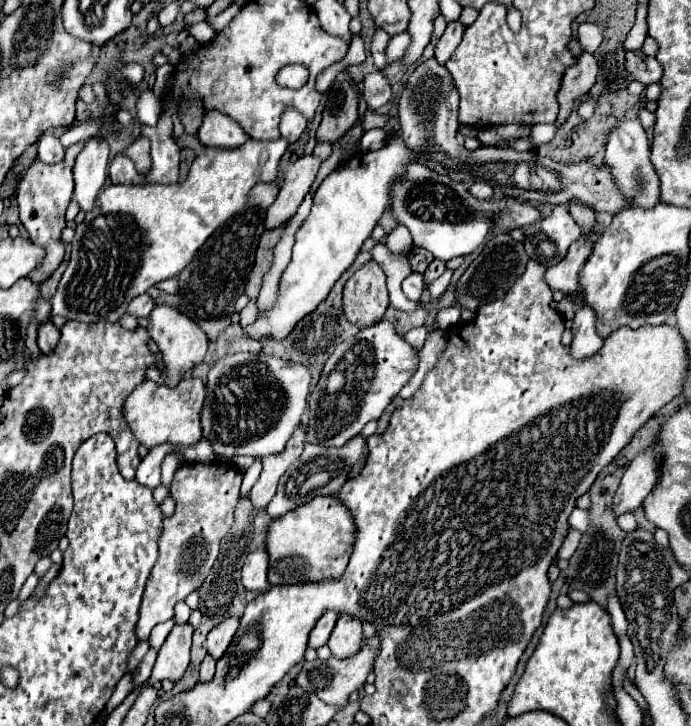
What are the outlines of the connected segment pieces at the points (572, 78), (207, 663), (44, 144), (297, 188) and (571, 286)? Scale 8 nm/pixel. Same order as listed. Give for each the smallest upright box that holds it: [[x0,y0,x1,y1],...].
[[553,52,599,128],[201,654,215,682],[37,134,65,164],[265,156,321,228],[545,224,601,294]]

